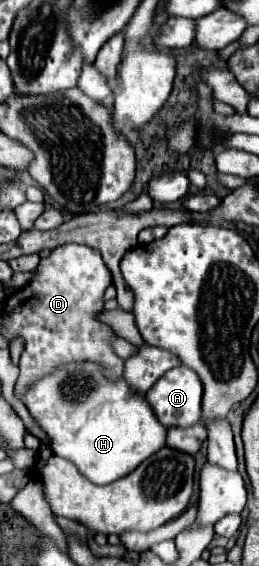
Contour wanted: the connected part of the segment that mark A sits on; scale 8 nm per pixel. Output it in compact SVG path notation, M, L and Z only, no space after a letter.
M178 365L164 373L146 393L156 417L166 427L186 427L200 421L202 381L186 365Z

